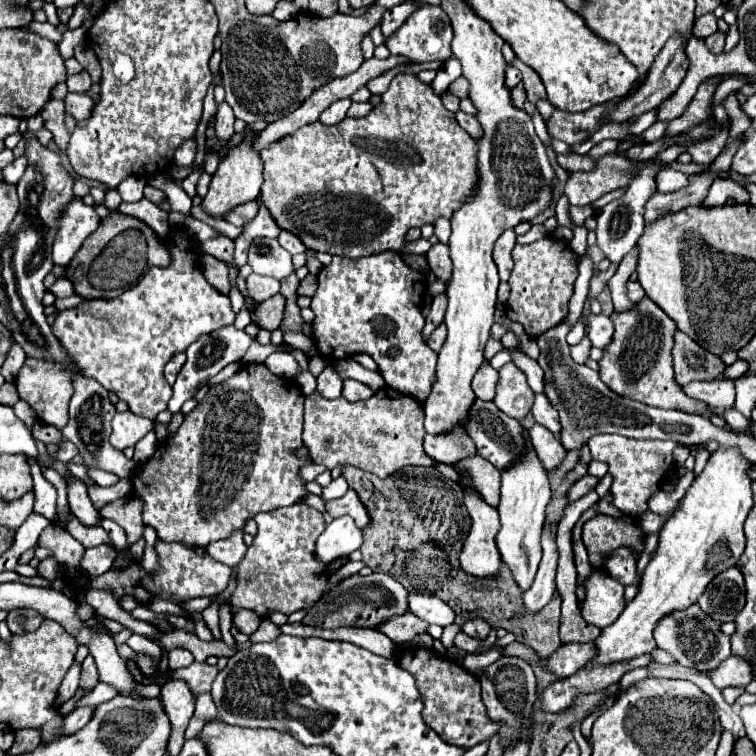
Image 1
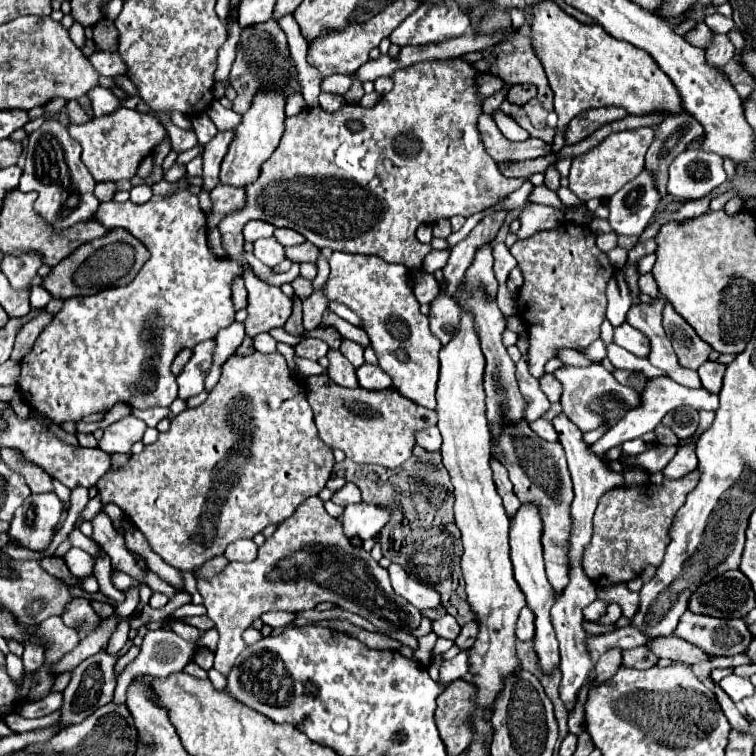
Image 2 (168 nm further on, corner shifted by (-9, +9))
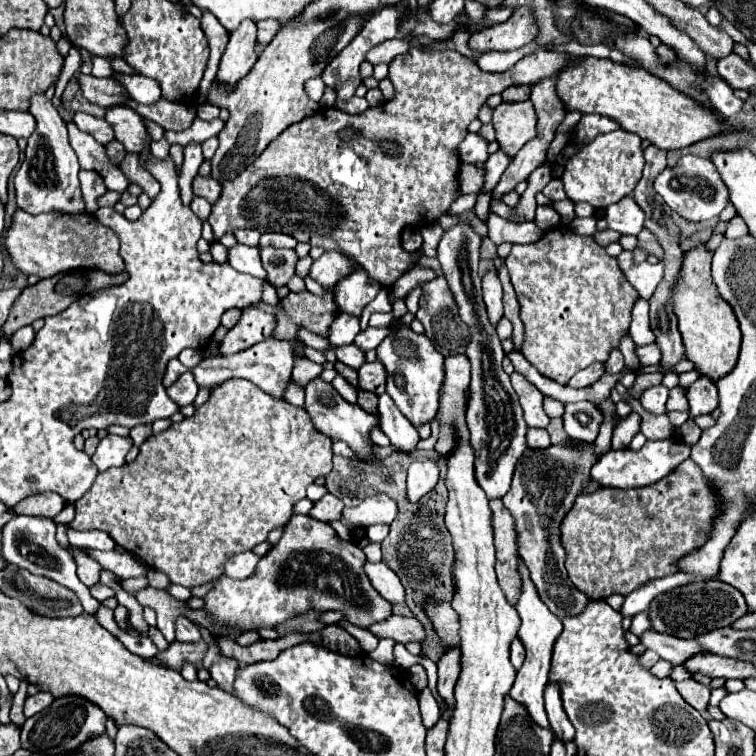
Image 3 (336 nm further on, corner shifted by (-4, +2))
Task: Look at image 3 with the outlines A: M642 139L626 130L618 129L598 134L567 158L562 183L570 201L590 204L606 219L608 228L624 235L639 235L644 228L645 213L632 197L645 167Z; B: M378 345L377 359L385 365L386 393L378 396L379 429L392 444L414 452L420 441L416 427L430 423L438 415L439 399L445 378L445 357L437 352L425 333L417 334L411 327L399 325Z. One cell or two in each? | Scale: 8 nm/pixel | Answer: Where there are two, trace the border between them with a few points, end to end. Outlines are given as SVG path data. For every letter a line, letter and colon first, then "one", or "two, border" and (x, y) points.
A: two, border (631, 195), (621, 197), (602, 211)
B: two, border (386, 393), (398, 410), (415, 427)

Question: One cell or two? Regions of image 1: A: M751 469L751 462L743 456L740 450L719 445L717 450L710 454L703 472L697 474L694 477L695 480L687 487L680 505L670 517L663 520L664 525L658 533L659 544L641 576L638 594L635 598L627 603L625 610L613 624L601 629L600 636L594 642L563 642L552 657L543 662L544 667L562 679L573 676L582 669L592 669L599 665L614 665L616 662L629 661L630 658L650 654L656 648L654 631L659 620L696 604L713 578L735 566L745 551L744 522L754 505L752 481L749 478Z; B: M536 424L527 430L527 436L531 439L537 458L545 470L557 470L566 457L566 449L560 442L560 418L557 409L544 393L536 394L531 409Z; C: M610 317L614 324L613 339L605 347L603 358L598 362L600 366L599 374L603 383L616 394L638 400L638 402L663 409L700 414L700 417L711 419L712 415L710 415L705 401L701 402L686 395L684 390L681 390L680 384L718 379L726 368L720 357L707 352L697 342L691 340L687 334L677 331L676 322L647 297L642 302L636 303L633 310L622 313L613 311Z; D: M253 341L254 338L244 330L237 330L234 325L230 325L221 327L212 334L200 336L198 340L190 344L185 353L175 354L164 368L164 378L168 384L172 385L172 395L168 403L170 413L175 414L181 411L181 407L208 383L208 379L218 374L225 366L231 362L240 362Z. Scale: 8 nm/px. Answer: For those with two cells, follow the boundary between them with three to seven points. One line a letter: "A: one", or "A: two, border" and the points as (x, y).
A: two, border (594, 642), (593, 657), (583, 666), (584, 668)
B: two, border (536, 423), (544, 425), (559, 439)
C: two, border (676, 330), (672, 335), (671, 360), (674, 377), (679, 384)
D: two, border (185, 353), (185, 360), (173, 384)

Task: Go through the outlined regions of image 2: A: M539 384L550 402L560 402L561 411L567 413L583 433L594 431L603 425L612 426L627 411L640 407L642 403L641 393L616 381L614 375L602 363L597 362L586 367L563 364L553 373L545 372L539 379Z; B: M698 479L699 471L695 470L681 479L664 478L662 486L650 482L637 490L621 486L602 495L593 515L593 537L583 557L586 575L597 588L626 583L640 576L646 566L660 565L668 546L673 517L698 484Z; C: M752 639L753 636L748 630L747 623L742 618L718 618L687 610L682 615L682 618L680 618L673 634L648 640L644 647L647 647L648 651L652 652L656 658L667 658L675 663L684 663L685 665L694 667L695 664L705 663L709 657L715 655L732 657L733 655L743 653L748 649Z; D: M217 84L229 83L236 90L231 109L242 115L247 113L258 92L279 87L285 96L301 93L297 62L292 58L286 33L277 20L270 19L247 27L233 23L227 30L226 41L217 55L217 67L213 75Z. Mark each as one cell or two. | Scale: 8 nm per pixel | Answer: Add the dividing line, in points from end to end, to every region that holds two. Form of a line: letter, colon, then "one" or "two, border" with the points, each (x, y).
A: two, border (553, 373), (562, 388), (560, 401)
B: one
C: two, border (672, 634), (695, 644), (709, 656)
D: two, border (241, 27), (234, 60), (228, 74), (228, 82)

